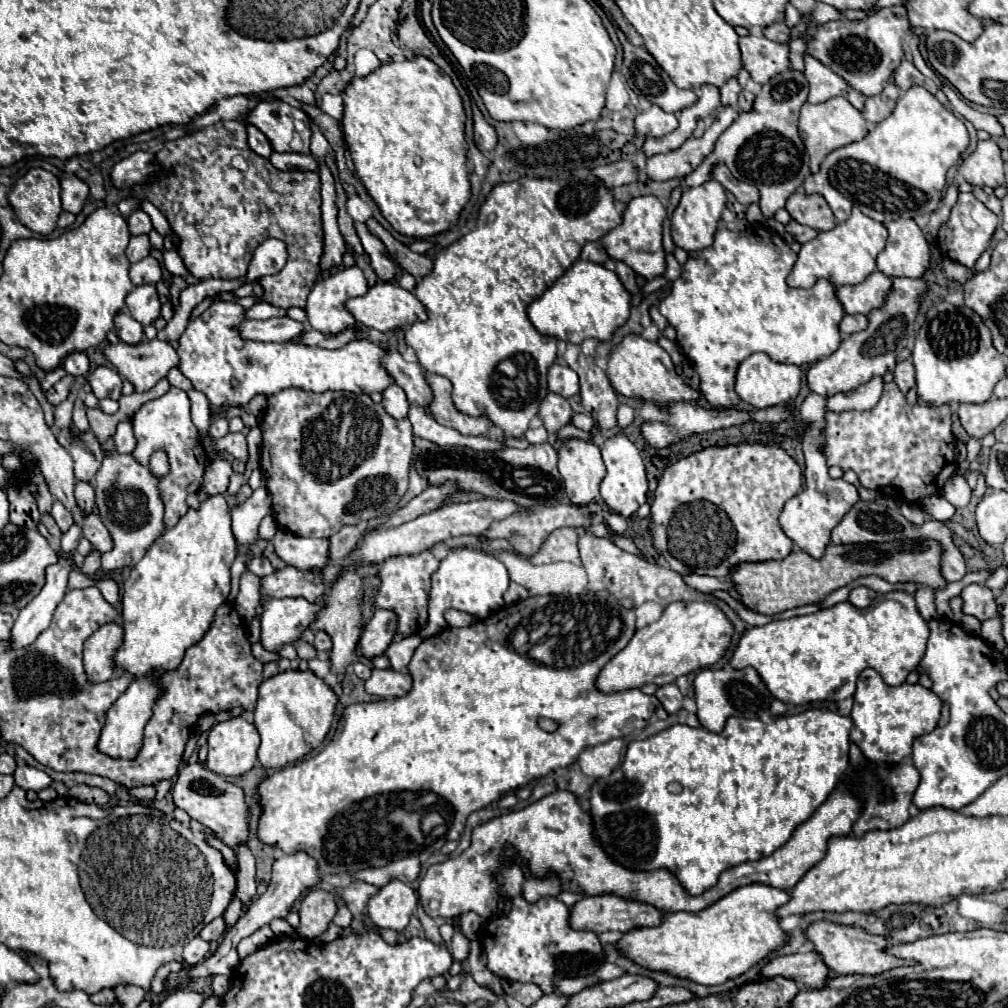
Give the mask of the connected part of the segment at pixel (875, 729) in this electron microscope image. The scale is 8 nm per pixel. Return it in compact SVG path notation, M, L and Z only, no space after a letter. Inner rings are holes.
M864 669L856 683L854 707L850 719L854 723L850 739L860 747L866 759L876 763L898 763L912 755L912 743L916 737L930 733L940 719L940 699L930 691L916 685L902 683L890 687L882 681L880 673L874 669Z

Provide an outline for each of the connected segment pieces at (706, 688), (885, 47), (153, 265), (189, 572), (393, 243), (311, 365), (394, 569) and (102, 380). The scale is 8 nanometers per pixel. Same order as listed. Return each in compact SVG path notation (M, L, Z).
M702 669L694 679L696 689L696 703L698 703L698 719L702 727L712 733L720 733L728 717L756 717L770 721L770 703L772 693L768 691L766 683L758 675L756 669Z
M904 5L886 7L862 21L838 19L820 25L816 37L810 41L808 55L814 55L816 59L824 61L828 67L836 69L836 73L840 73L840 77L844 77L848 85L860 91L864 97L878 95L882 93L884 83L898 69L904 57L902 39L908 33L910 33L910 23L908 23L906 7Z
M148 255L142 261L130 265L130 281L134 285L144 285L144 283L152 283L154 285L154 283L160 281L160 277L162 277L160 265L152 255Z
M214 495L214 497L208 497L208 499L200 505L200 509L190 509L190 511L178 521L178 525L172 527L172 529L168 529L168 531L164 533L164 537L158 537L158 539L154 541L154 545L148 549L148 553L134 565L134 569L130 571L130 577L128 577L126 583L124 583L124 591L122 591L122 627L124 627L124 641L122 641L122 645L118 647L118 651L116 651L116 655L114 655L114 667L120 669L120 671L124 671L124 673L130 673L130 675L132 675L132 681L130 681L128 689L116 699L116 703L114 703L114 705L108 709L108 713L106 713L106 723L104 723L102 731L100 731L100 739L98 739L98 745L96 745L100 753L104 753L104 755L108 755L108 757L112 757L112 759L134 759L134 757L140 753L142 737L144 737L144 725L146 725L148 719L152 717L152 707L154 707L154 703L164 695L164 687L162 687L162 683L160 683L160 675L166 673L166 671L174 671L174 669L182 663L182 657L184 657L184 653L186 653L186 647L192 647L192 645L194 645L196 641L200 641L200 637L204 637L204 633L208 631L208 627L210 627L210 623L212 623L212 619L214 619L216 609L218 609L218 607L228 599L228 595L230 595L230 565L232 565L234 557L236 557L236 539L234 539L232 529L230 529L230 507L228 507L228 501L226 501L224 495Z
M368 219L366 227L368 227L368 231L374 237L378 237L384 243L386 251L390 253L390 257L396 259L406 273L410 273L416 279L420 279L420 277L424 277L424 275L428 275L432 271L432 259L430 257L414 253L412 249L408 249L406 245L402 245L400 241L396 241L376 219Z
M218 301L212 303L202 315L190 319L186 331L180 337L180 347L178 347L178 369L190 379L192 387L196 391L202 391L208 401L210 401L210 413L216 415L224 415L230 407L238 405L238 407L246 407L248 401L256 395L264 395L264 397L272 397L282 389L288 387L298 387L298 389L306 389L306 391L314 391L314 393L324 393L324 391L352 391L352 393L382 393L390 383L394 383L390 379L390 375L382 369L380 365L380 357L384 355L384 351L370 343L368 339L358 339L358 341L350 341L348 345L340 347L340 349L322 349L322 347L310 347L304 343L260 343L260 341L250 341L250 339L242 339L240 337L240 325L244 321L244 307L234 303L234 301Z
M424 551L418 555L408 555L408 557L392 557L378 567L378 577L380 585L374 595L372 609L388 609L394 611L398 617L398 627L394 641L402 641L404 637L410 637L418 633L426 621L428 621L428 595L430 595L430 579L432 573L436 573L440 561L432 555L432 551Z
M98 367L88 375L88 383L92 385L92 391L98 399L118 399L122 395L122 377L110 367Z

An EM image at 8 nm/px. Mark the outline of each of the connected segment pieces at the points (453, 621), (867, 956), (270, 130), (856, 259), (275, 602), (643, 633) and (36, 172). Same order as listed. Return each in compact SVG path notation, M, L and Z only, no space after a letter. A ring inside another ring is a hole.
M446 609L444 619L448 621L450 627L468 627L472 623L472 617L468 617L468 613L458 609Z
M816 921L806 929L806 937L816 945L816 953L820 953L824 957L824 963L840 975L880 975L894 967L914 965L914 961L904 961L886 951L890 947L890 939L886 939L882 935L872 935L872 933L864 931L862 927L836 925L830 921Z
M276 99L272 103L258 103L244 117L244 121L258 127L270 139L274 151L297 153L290 149L290 143L294 136L299 135L304 143L301 153L310 153L312 129L308 117L300 109L294 109L288 103L284 103L282 99Z
M852 209L846 223L836 225L832 231L818 233L816 239L802 245L798 261L786 281L790 287L812 287L818 279L826 279L836 287L858 285L876 271L876 257L884 249L884 241L886 227L864 215L860 209Z
M266 599L262 621L262 647L278 653L286 643L296 641L316 619L322 603L308 605L300 599Z
M676 601L666 607L662 617L642 629L638 629L632 641L600 671L596 685L604 693L642 687L646 683L668 685L680 675L694 673L702 667L718 663L730 647L734 625L710 601Z
M30 169L10 191L10 205L18 221L34 233L50 235L56 229L60 203L60 181L44 169Z

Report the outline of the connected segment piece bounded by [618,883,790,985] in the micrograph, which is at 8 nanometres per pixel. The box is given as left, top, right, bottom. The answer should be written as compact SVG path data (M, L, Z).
M764 883L734 889L708 909L698 913L668 913L668 921L656 929L636 929L618 941L618 949L642 967L668 971L702 985L722 985L752 969L788 941L776 909L790 901L790 893Z

